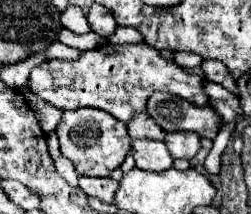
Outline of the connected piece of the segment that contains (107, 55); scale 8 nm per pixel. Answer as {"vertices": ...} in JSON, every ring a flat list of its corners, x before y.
{"vertices":[[103,44,83,52,75,62,45,60,31,70,29,88,45,102,59,110,99,108,121,122,127,122,135,112,145,112,145,102,155,90,163,90,185,98,197,106,211,106,205,94,205,78,189,74,173,60,163,60,153,46,147,44]]}

